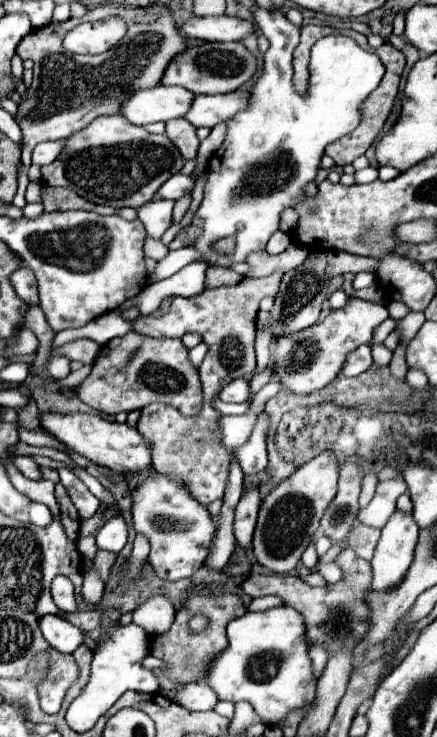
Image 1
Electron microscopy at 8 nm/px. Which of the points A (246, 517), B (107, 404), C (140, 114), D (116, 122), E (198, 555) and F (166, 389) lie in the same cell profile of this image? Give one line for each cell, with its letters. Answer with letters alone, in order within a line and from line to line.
A
B F
C
D
E

